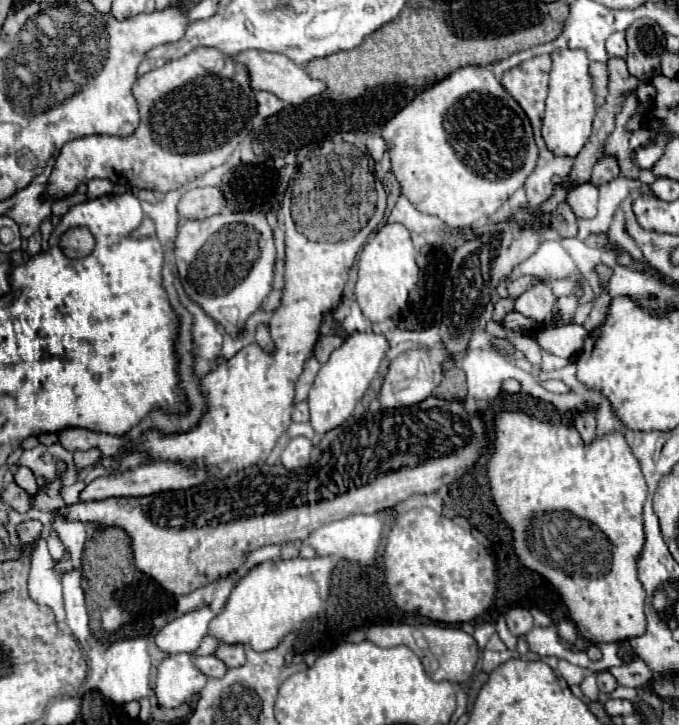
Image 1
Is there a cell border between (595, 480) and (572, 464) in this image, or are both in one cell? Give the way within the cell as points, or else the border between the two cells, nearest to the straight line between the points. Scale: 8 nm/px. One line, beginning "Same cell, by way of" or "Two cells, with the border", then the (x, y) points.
Same cell, by way of (587, 470)

